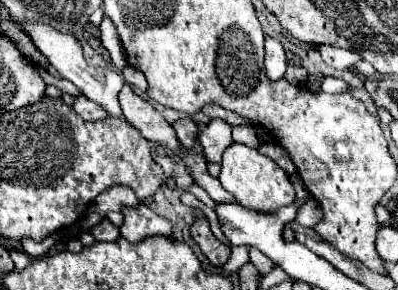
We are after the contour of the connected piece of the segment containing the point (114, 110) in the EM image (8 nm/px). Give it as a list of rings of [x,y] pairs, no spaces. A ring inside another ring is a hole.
[[[20,20],[18,26],[20,26],[20,30],[26,36],[30,36],[30,40],[34,42],[34,46],[46,56],[46,60],[60,72],[62,78],[74,82],[82,90],[82,94],[86,98],[102,104],[110,117],[120,118],[123,116],[118,94],[120,88],[124,86],[124,80],[122,80],[122,76],[116,70],[86,66],[86,60],[84,60],[84,54],[82,54],[82,44],[74,36],[58,32],[56,28],[52,28],[48,24],[42,24],[42,22],[36,22],[36,20]]]

